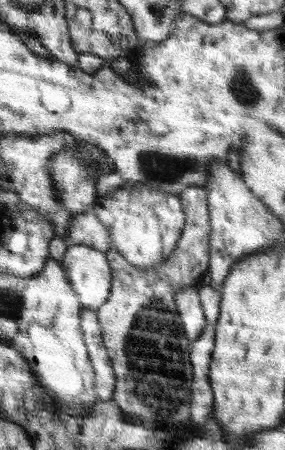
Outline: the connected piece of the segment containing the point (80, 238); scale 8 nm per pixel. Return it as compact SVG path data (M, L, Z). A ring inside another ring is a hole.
M94 210L76 213L76 221L72 221L70 246L86 245L97 247L108 254L114 249L111 230L106 226Z

